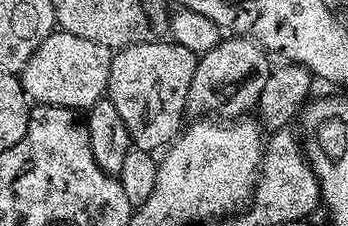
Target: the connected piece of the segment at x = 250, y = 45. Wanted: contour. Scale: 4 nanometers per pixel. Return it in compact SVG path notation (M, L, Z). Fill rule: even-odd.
M244 36L222 38L196 61L187 111L196 118L219 118L224 122L247 117L251 113L248 111L259 105L262 86L266 86L266 78L272 72L273 65L268 60L269 53Z

